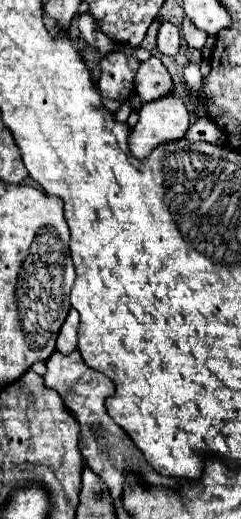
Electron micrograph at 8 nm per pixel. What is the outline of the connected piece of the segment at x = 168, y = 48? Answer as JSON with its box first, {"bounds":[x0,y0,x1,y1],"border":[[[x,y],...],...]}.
{"bounds":[158,23,180,55],"border":[[[162,23],[158,31],[158,51],[164,55],[176,55],[178,47],[180,47],[178,27],[172,23]]]}

